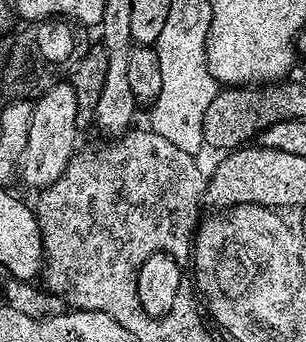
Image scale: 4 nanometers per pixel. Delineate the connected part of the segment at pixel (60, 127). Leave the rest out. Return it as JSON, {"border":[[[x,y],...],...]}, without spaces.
{"border":[[[68,82],[52,86],[52,90],[43,93],[33,103],[34,113],[27,148],[22,154],[20,180],[22,178],[30,188],[41,190],[56,182],[56,178],[64,174],[68,162],[74,157],[74,139],[78,136],[80,117],[76,106],[76,90]]]}

